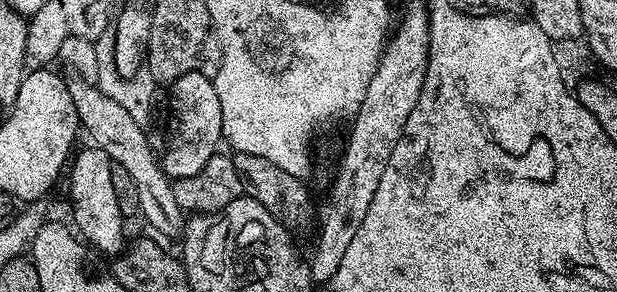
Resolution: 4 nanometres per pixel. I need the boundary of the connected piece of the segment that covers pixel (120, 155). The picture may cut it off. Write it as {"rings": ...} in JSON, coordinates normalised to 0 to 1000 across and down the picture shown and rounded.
{"rings":[[[123,267],[110,277],[115,349],[122,349],[125,408],[130,435],[146,466],[149,490],[177,534],[185,562],[199,568],[206,596],[219,620],[225,651],[225,692],[229,695],[227,736],[235,740],[233,764],[251,777],[272,815],[292,812],[300,791],[301,729],[293,723],[290,692],[284,692],[284,651],[280,620],[267,596],[256,524],[248,524],[241,479],[235,469],[237,442],[219,408],[212,404],[207,380],[162,312],[156,284]]]}

